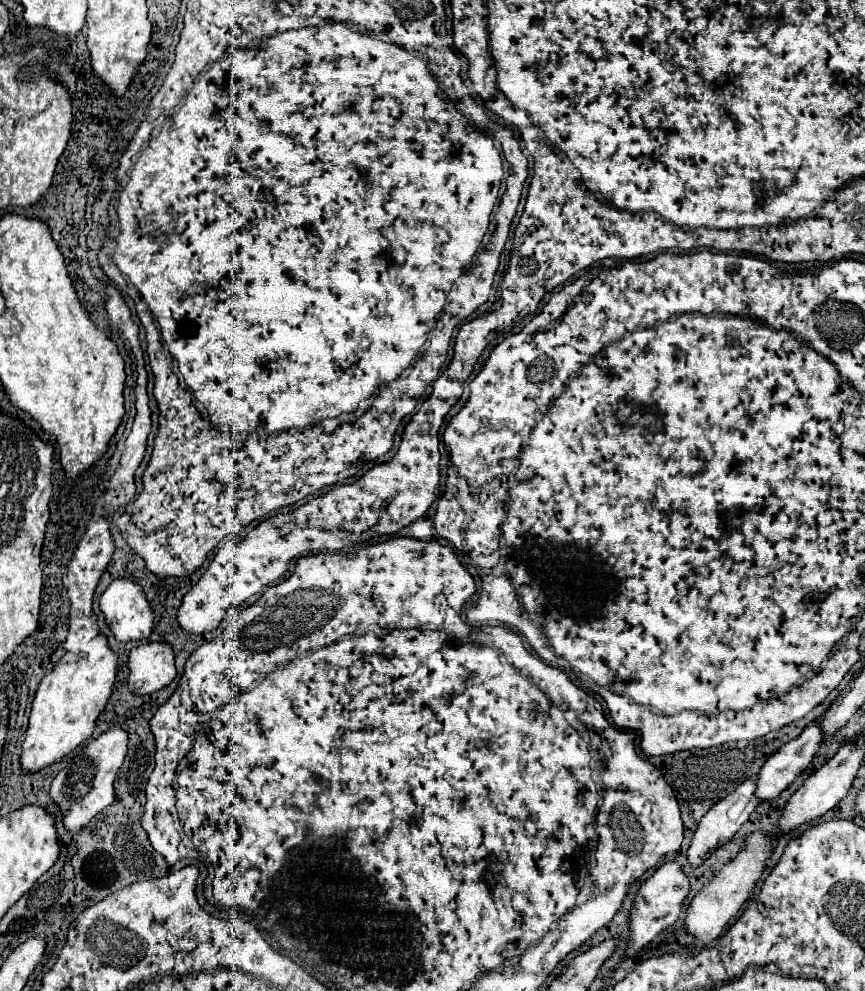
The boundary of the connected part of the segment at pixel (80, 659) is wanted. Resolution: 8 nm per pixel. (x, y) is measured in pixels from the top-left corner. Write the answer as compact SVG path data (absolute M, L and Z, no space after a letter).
M95 636L81 648L67 652L57 666L41 680L29 716L29 726L23 740L21 770L23 774L41 772L67 754L71 754L81 742L91 738L95 730L95 720L103 712L117 676L117 656L107 646L105 636Z

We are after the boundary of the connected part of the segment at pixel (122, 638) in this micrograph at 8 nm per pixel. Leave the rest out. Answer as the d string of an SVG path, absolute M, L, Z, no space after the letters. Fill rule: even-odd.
M127 578L109 584L99 598L99 610L119 642L139 642L151 634L153 610L143 590Z

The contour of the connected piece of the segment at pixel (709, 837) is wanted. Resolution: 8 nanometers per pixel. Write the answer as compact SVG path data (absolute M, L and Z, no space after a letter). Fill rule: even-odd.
M749 778L745 780L741 786L737 786L727 798L723 798L721 802L717 802L699 822L695 834L693 834L693 840L691 840L691 846L687 850L687 860L689 860L689 866L699 866L703 860L707 860L711 856L711 852L719 846L723 846L725 842L729 842L737 830L743 826L743 822L747 822L749 814L759 806L759 800L755 798L755 778Z

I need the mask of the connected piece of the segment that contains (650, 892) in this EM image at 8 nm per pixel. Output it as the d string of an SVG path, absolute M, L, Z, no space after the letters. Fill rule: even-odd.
M677 862L663 864L653 876L649 876L641 884L639 892L633 898L633 908L631 908L631 914L629 914L631 940L625 946L625 956L627 958L635 956L641 948L645 948L661 930L665 930L667 926L675 924L687 894L689 894L689 880L687 880L687 876L683 874L683 870L681 870L681 866Z

